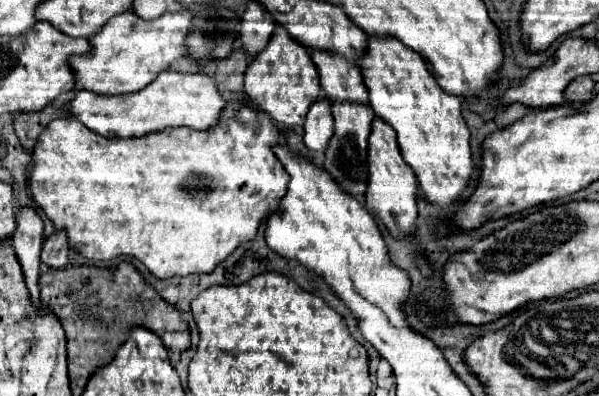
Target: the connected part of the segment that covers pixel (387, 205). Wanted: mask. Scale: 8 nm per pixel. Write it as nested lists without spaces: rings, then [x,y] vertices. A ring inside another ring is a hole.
[[[374,117],[372,133],[368,139],[368,175],[366,209],[372,209],[372,213],[386,225],[394,239],[406,239],[414,235],[418,221],[418,181],[400,155],[394,129],[380,117]]]

